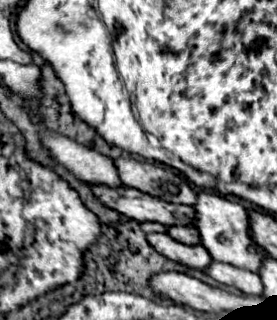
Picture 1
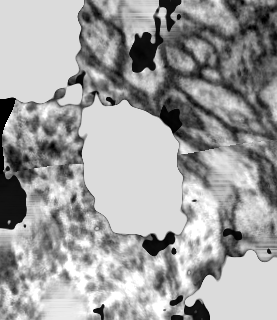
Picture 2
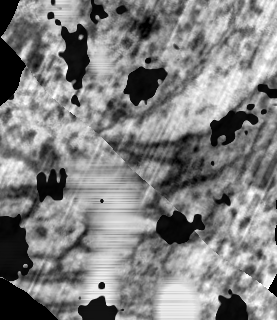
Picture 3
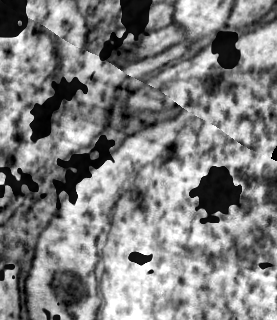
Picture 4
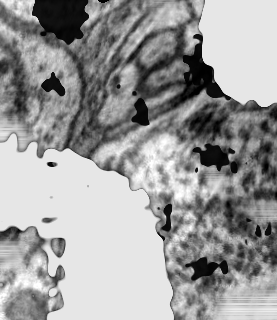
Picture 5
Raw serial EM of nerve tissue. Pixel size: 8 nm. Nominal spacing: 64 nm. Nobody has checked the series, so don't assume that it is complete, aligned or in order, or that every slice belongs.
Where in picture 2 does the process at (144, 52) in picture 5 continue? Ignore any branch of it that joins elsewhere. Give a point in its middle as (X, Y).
(179, 63)

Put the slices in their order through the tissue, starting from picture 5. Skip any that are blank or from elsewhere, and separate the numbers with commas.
5, 4, 3, 1, 2

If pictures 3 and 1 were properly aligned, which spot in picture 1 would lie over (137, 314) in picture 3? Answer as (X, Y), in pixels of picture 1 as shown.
(131, 292)

